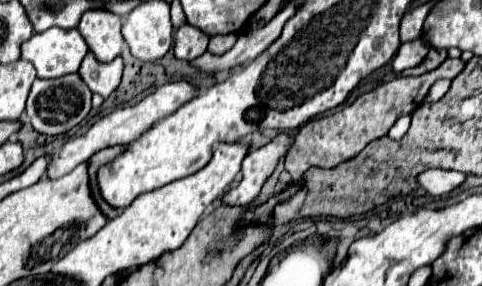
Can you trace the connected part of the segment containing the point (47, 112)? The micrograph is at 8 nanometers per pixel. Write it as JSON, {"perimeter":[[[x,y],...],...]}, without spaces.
{"perimeter":[[[69,74],[57,80],[35,80],[27,100],[27,116],[37,132],[43,134],[63,134],[77,126],[91,110],[91,90],[81,80],[81,76]]]}

